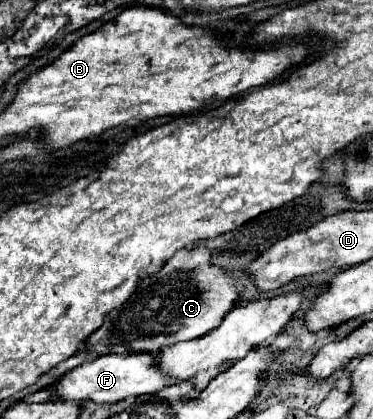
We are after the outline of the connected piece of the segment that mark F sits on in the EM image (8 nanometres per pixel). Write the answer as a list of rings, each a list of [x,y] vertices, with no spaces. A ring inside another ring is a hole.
[[[123,353],[123,355],[101,355],[95,361],[83,363],[69,373],[61,377],[61,381],[55,385],[53,395],[59,395],[69,401],[95,401],[95,403],[115,403],[123,401],[127,397],[139,397],[143,393],[157,393],[169,385],[173,385],[175,379],[161,369],[159,363],[153,361],[151,353]]]

